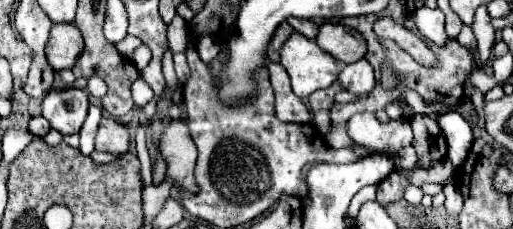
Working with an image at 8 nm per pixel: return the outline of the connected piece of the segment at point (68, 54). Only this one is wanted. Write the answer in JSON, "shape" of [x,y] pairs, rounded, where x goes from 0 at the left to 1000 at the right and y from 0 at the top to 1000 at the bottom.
{"shape":[[[105,105],[90,201],[94,279],[109,314],[136,306],[156,253],[160,210],[164,210],[164,175],[144,105]]]}

